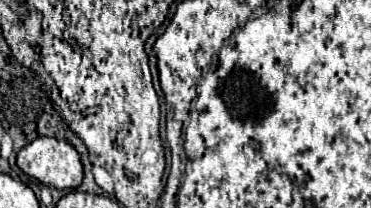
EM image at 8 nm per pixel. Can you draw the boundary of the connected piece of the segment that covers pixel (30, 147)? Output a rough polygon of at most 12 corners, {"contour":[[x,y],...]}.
{"contour":[[36,138],[18,168],[58,190],[80,186],[80,154],[66,140]]}

